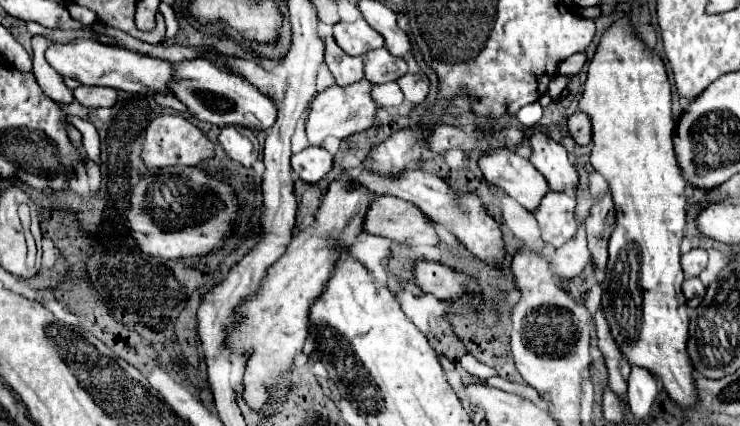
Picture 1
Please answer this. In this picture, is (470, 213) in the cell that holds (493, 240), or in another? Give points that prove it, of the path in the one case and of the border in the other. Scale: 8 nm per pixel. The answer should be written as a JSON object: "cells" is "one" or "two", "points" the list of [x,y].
{"cells":"one","points":[[480,227]]}

